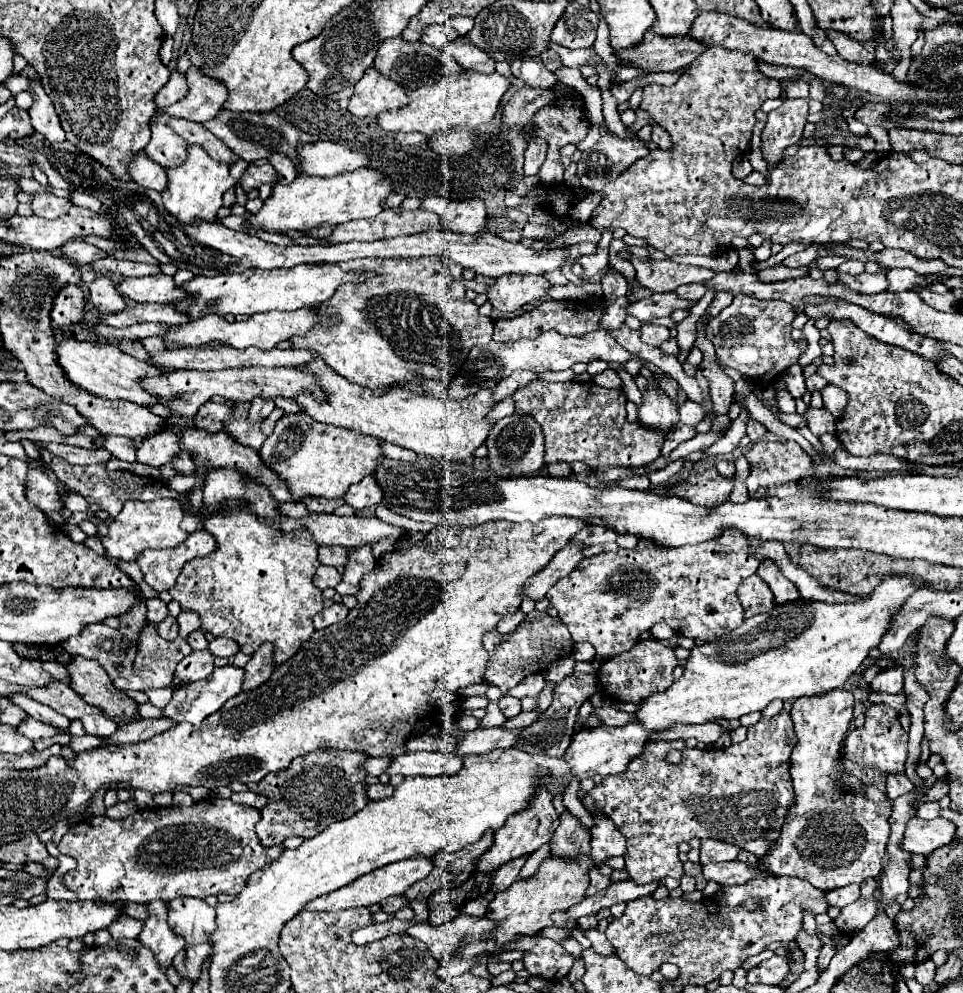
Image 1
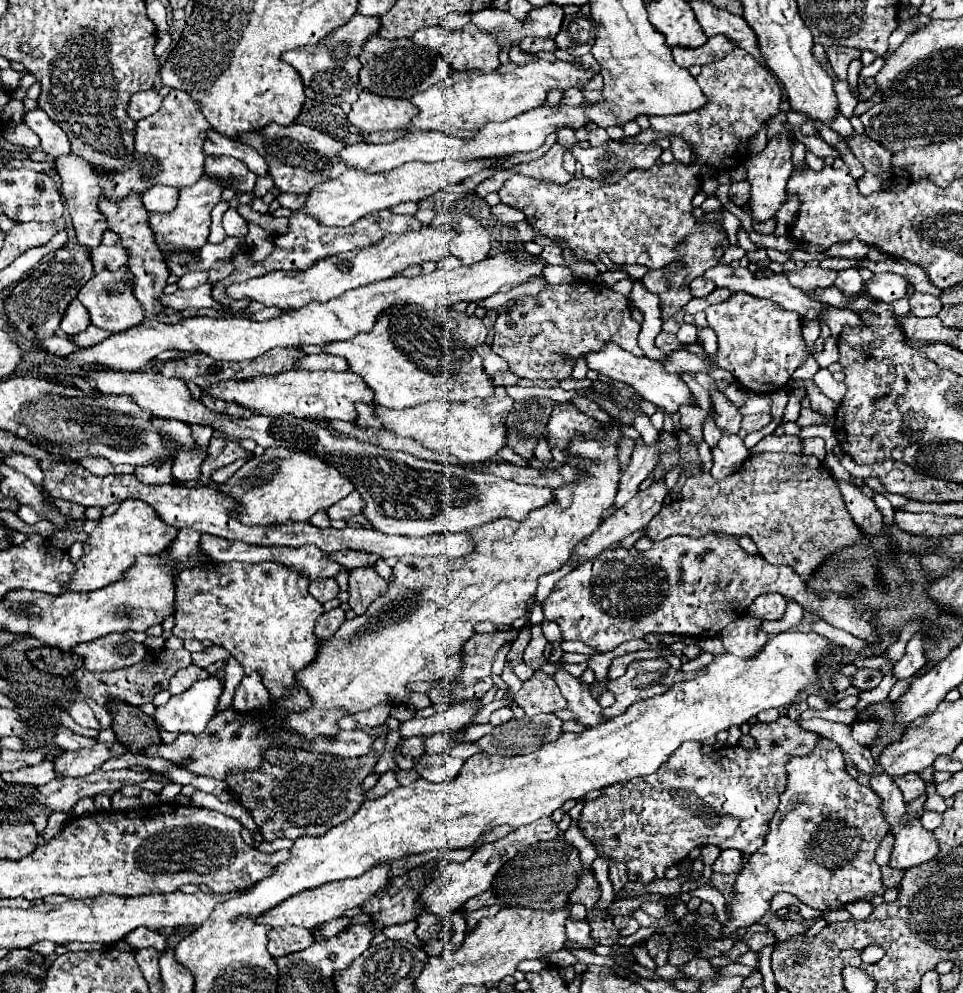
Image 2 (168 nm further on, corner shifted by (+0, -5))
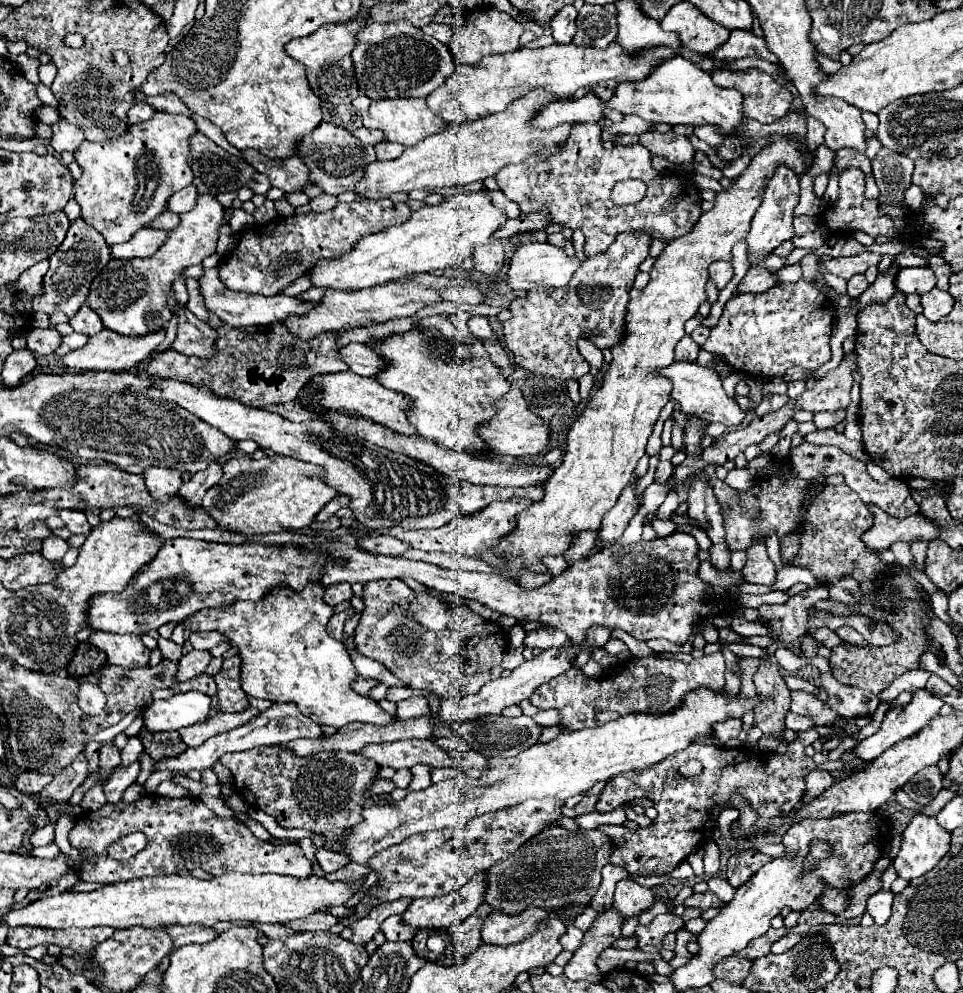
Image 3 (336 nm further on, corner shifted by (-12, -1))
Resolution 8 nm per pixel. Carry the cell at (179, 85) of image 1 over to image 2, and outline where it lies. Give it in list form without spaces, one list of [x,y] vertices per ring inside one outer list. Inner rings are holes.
[[[139,91],[137,95],[133,95],[133,99],[129,101],[129,117],[133,121],[139,121],[139,119],[145,119],[153,113],[159,111],[163,103],[163,97],[157,93],[157,91]]]

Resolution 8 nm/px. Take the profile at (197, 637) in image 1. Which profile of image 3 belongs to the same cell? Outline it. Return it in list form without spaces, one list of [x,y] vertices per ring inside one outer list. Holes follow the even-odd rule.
[[[211,631],[211,633],[191,633],[189,641],[193,645],[193,649],[213,649],[215,645],[219,645],[221,641],[227,641],[225,635]]]

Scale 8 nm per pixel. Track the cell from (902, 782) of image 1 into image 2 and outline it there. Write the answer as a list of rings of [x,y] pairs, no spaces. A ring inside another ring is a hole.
[[[907,773],[903,777],[897,777],[895,783],[901,789],[901,793],[905,797],[905,803],[909,803],[909,801],[913,801],[919,795],[925,793],[925,783],[921,781],[921,777],[917,773]]]

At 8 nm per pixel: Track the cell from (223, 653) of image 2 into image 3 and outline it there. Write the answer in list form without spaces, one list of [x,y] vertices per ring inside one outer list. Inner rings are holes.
[[[191,649],[189,653],[185,653],[181,657],[181,681],[187,681],[195,675],[201,675],[209,661],[211,661],[211,653],[209,651],[197,651],[197,649]]]

